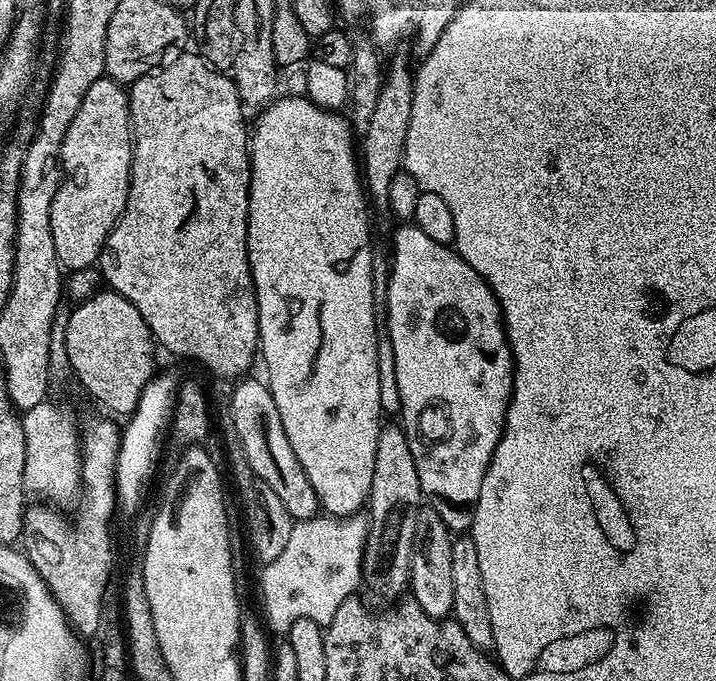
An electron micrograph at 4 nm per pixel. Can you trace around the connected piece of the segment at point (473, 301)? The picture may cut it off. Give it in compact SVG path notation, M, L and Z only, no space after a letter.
M408 222L400 228L392 236L392 273L388 276L388 340L392 343L392 364L396 367L396 392L400 395L400 416L399 419L402 421L402 427L406 438L410 442L410 454L414 454L414 466L418 466L418 482L420 483L420 491L425 497L428 496L431 507L434 508L437 514L440 516L442 522L445 523L449 532L452 534L464 534L469 531L472 527L472 514L475 509L476 503L478 502L478 494L482 490L482 478L486 474L488 469L488 463L490 458L494 454L494 450L498 446L500 436L504 432L504 419L508 413L508 403L512 397L512 374L514 371L514 365L512 363L512 347L508 344L508 338L504 335L504 316L500 312L500 304L496 301L496 295L493 294L492 288L487 284L480 275L474 270L474 266L470 266L465 260L460 257L459 252L456 251L455 247L447 244L439 244L434 242L430 238L426 238L426 234L422 234L422 230L418 230L416 225Z

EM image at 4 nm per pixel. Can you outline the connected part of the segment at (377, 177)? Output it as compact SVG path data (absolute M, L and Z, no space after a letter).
M396 56L387 61L384 74L384 85L378 94L378 102L374 102L374 114L370 114L370 126L362 134L362 178L366 183L366 194L373 209L387 213L390 186L395 176L404 166L404 151L406 150L406 130L410 130L410 106L412 105L412 81L414 79L413 65L408 65L404 56Z

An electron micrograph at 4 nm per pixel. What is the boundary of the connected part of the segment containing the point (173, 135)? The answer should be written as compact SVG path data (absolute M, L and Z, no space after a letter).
M193 54L193 56L180 56L177 60L172 60L168 65L166 64L167 63L146 73L145 76L138 78L132 85L130 85L130 91L128 92L128 116L132 119L132 177L128 183L128 197L126 198L124 213L120 215L120 220L114 226L114 230L108 236L108 241L104 244L104 251L100 253L98 267L102 273L103 283L107 285L111 291L125 296L126 299L138 310L138 314L142 314L146 326L152 332L153 341L155 341L163 351L165 348L166 351L173 352L176 356L193 356L198 363L205 364L205 366L216 376L236 376L235 378L240 378L247 373L244 371L251 366L252 359L257 359L258 345L260 343L256 287L252 281L252 271L250 270L250 262L248 261L248 191L250 190L250 178L252 177L252 162L250 159L250 128L247 123L244 125L246 109L240 102L240 95L238 94L236 84L233 82L231 75L229 75L227 71L219 68L211 68L210 65L204 61L203 56L199 54Z

